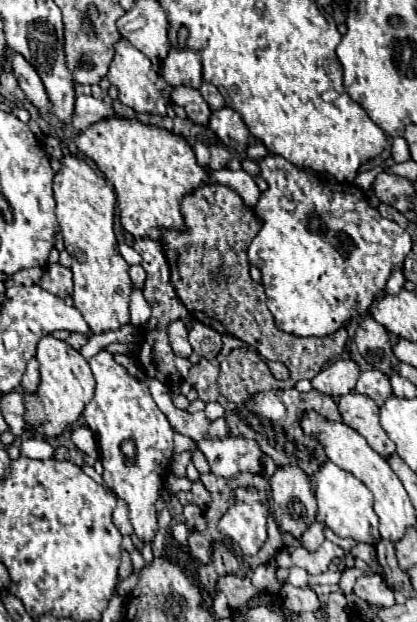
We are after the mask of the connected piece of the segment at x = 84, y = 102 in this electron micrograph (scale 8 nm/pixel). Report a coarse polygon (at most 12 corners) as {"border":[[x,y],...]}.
{"border":[[76,97],[70,123],[76,131],[114,115],[102,99]]}

